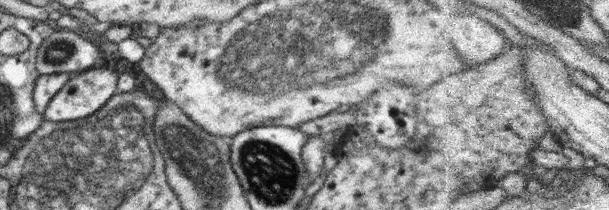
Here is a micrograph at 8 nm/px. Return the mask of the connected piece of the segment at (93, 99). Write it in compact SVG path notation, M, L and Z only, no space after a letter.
M89 69L80 75L68 79L67 83L51 98L45 108L43 118L47 121L71 121L73 119L83 119L99 111L113 94L118 93L117 84L121 70L115 69Z

